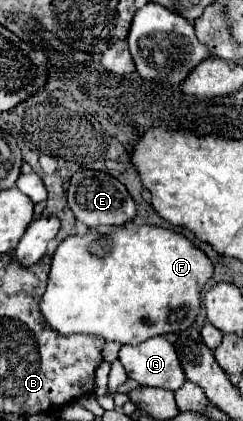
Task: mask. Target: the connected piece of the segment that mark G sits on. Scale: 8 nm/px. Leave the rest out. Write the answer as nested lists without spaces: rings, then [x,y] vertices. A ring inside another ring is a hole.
[[[152,337],[142,345],[122,345],[120,361],[138,385],[176,391],[186,381],[176,349],[166,337]]]

